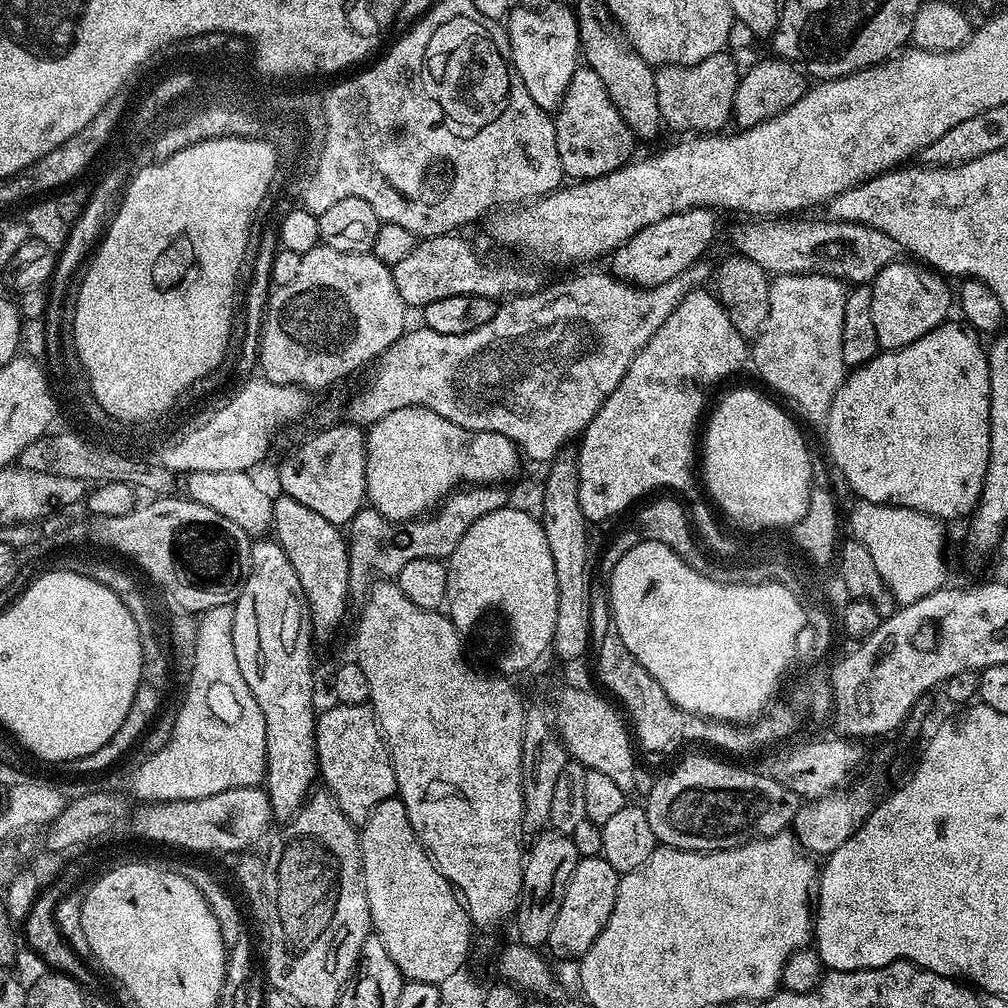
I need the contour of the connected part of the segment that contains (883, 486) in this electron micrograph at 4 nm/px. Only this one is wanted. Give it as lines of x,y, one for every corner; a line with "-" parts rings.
945,322
930,330
930,334
922,334
918,342
910,342
910,346
889,348
876,353
870,362
861,368
853,368
847,373
844,385
838,390
834,402
828,411
826,429
828,428
828,452
836,463
844,480
857,492
860,500
871,504
886,504
890,508
909,508
935,516
941,522
956,520
959,516
971,517
976,503
982,494
982,482
986,478
986,462
990,454
990,370
988,369
988,353
985,345
980,345
981,337
973,329
963,323

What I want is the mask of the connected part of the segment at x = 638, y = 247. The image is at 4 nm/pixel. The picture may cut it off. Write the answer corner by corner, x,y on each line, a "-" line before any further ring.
691,208
689,212
670,214
670,218
662,218
662,222
654,222
638,234
634,234
611,253
611,271
621,280
629,284
652,288
662,282
670,282
670,278
678,278
693,264
701,263
704,251
712,244
716,236
717,213
710,208

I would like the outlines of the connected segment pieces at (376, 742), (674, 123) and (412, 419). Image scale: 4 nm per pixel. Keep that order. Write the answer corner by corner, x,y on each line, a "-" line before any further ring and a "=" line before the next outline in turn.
333,703
331,707
316,717
318,776
338,802
342,814
352,824
363,826
374,809
397,795
394,766
376,714
368,704
=
725,50
715,52
710,58
706,58
697,64
665,64
655,69
656,89
658,90
658,110
660,119
665,125
668,124
680,134
716,134
721,131
720,128
726,125
732,118
732,107
734,106
734,96
736,87
740,81
741,69
736,69
737,58
731,51
=
429,408
394,410
366,432
367,503
387,520
403,522
431,513
449,492
465,484
504,484
520,468
522,453
510,438
493,432
471,432

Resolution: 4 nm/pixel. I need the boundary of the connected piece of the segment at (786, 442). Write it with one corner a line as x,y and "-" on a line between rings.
736,388
716,409
711,412
706,420
706,427
702,432
702,468
704,464
704,480
712,484
712,492
718,493
718,498
723,507
728,508
729,513
741,516
744,521
751,524
788,524
795,516
800,516
802,502
808,498
808,470
814,464
814,458
808,453
808,444
804,441
804,436
800,433
800,428
775,404
775,399
767,400
760,392
755,392
752,388

